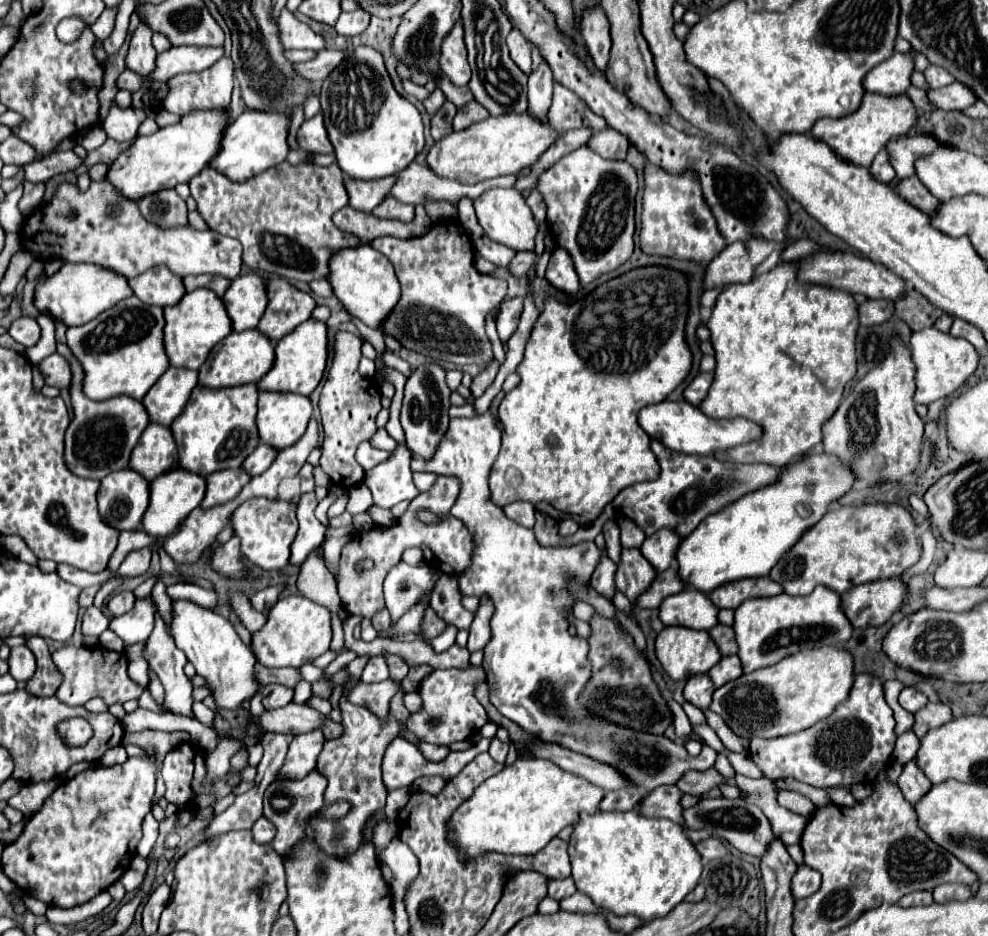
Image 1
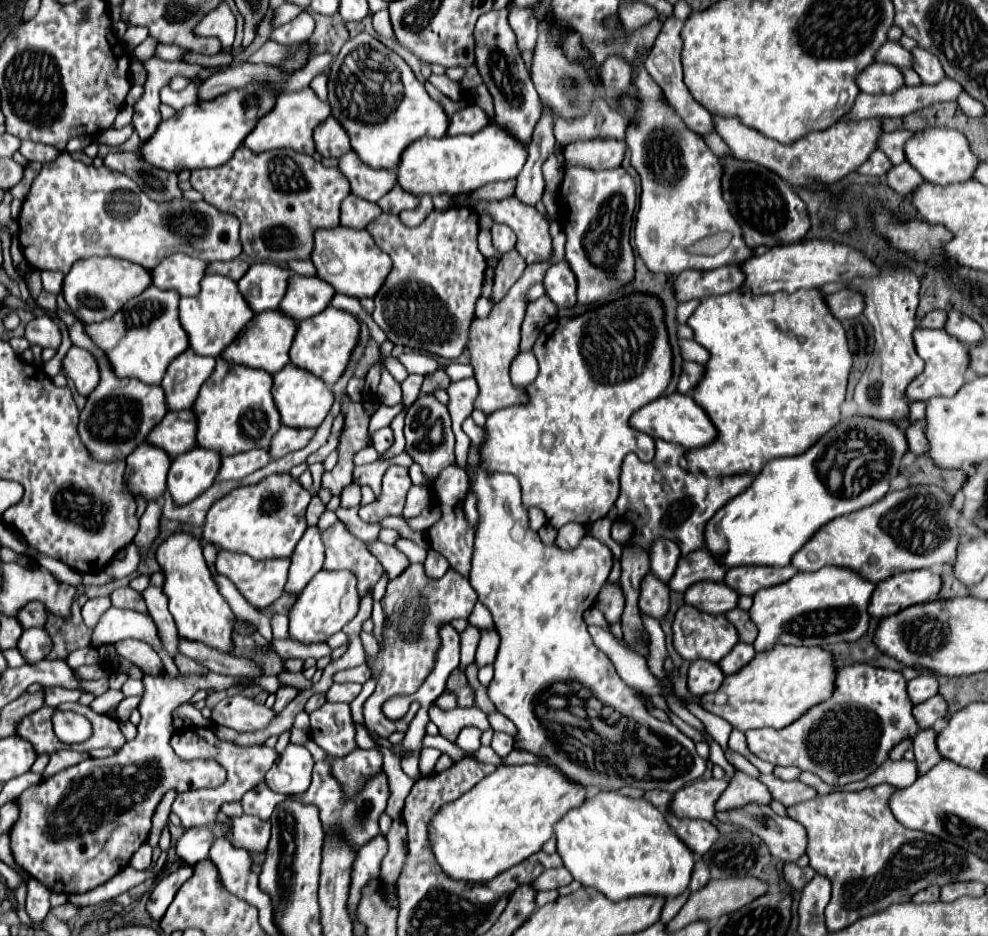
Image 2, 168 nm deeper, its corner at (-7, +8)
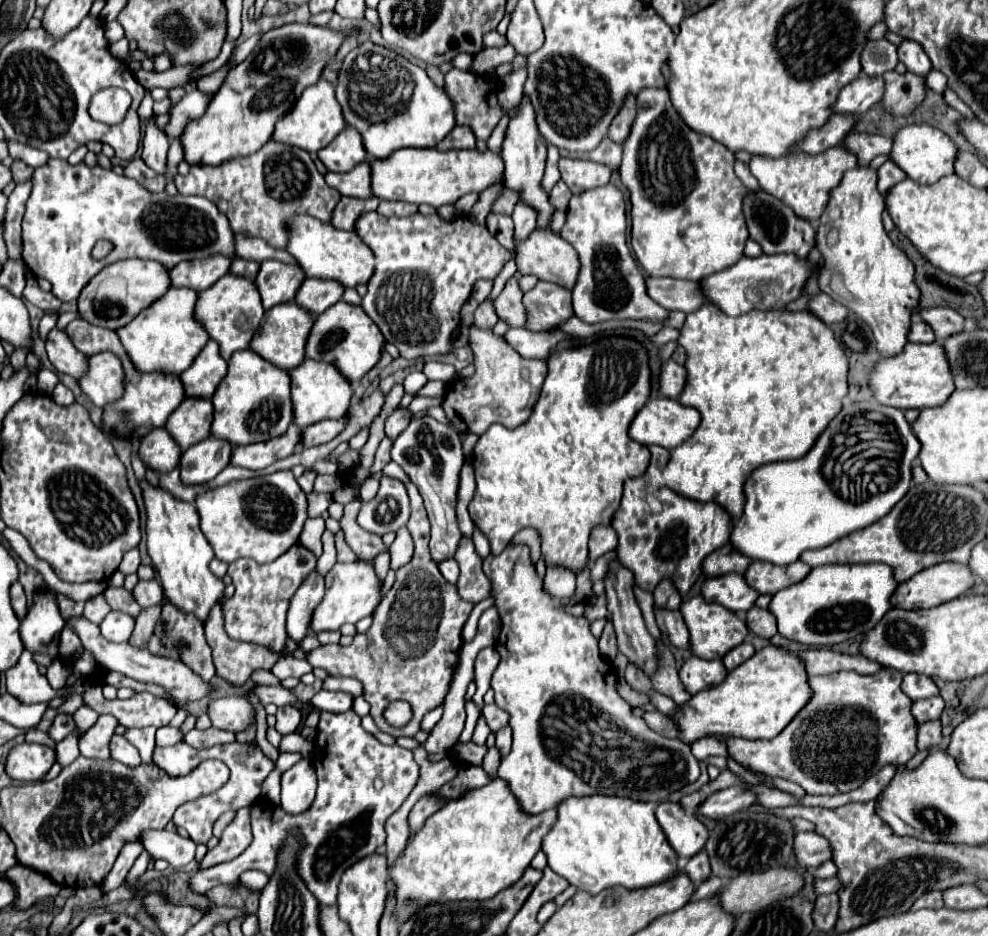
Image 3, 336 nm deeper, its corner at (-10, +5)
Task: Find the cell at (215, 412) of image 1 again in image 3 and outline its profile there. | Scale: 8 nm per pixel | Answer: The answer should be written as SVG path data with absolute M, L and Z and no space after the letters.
M252 350L234 352L228 360L228 374L218 384L214 396L214 420L210 434L226 440L232 446L248 446L254 442L266 442L286 432L292 422L290 402L290 376L286 370L262 360Z

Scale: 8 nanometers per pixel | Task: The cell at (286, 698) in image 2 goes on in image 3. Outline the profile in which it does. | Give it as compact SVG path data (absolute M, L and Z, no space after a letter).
M284 706L276 712L276 730L280 734L292 734L298 730L300 724L300 710L294 710L294 706Z

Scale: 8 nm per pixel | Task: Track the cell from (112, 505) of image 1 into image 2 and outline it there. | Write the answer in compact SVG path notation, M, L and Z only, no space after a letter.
M141 443L127 457L127 485L133 495L143 495L147 501L161 499L167 489L167 471L171 457L151 443Z

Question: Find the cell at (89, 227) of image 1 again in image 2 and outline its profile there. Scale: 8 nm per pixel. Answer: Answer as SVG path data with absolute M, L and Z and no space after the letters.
M67 151L59 153L55 161L43 163L41 173L35 177L27 199L23 201L19 213L19 243L25 255L25 261L31 269L37 271L61 271L69 273L71 265L77 259L89 257L119 257L143 267L153 269L167 255L173 253L205 253L193 255L207 263L213 261L231 261L241 255L239 243L239 221L231 213L223 213L207 201L191 203L187 199L173 199L167 203L157 203L149 199L135 181L119 171L111 171L107 167L85 165L83 161L75 161Z

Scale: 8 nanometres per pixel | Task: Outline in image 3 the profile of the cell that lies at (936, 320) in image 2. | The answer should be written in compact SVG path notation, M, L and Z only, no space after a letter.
M914 320L910 326L910 342L932 342L932 340L936 338L934 338L934 332L926 326L926 322Z

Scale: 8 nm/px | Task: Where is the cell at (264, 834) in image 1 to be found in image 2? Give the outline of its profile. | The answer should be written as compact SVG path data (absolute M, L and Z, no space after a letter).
M241 815L231 823L231 845L239 849L247 849L251 853L261 853L269 841L271 823L263 823L257 817Z

